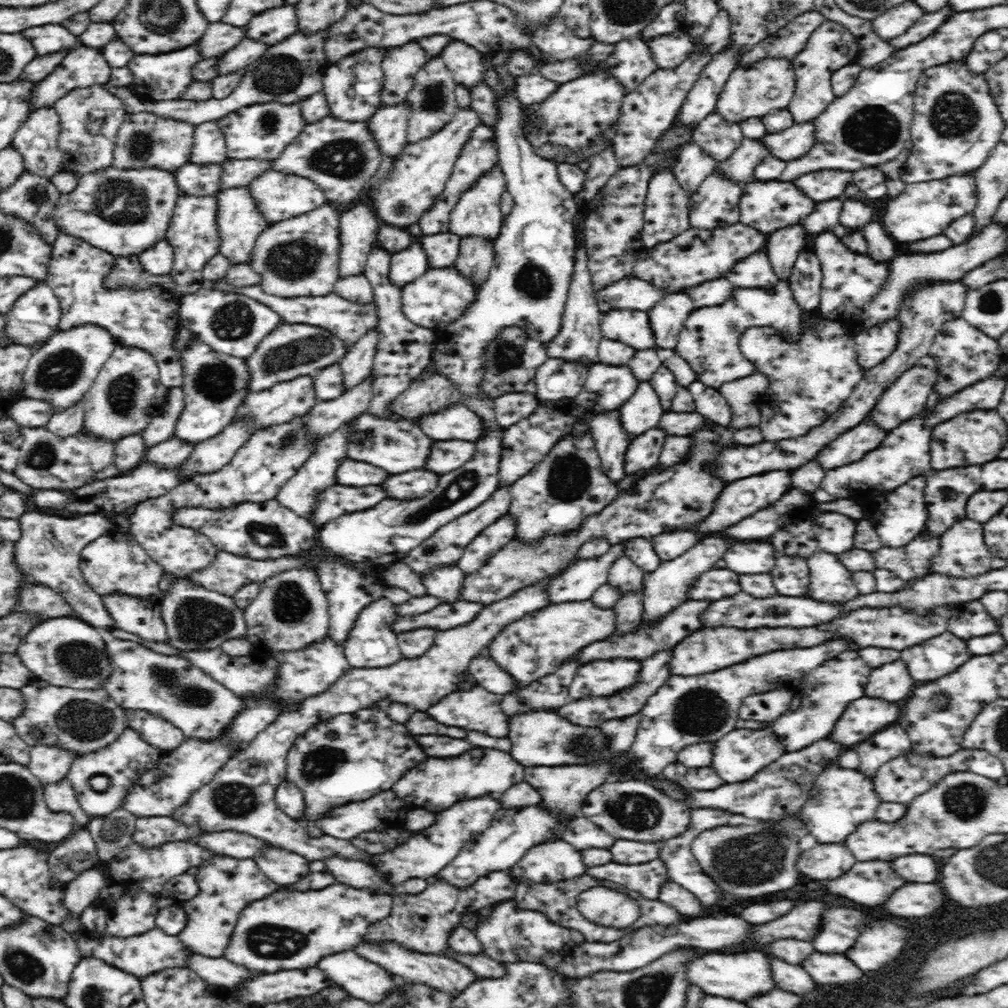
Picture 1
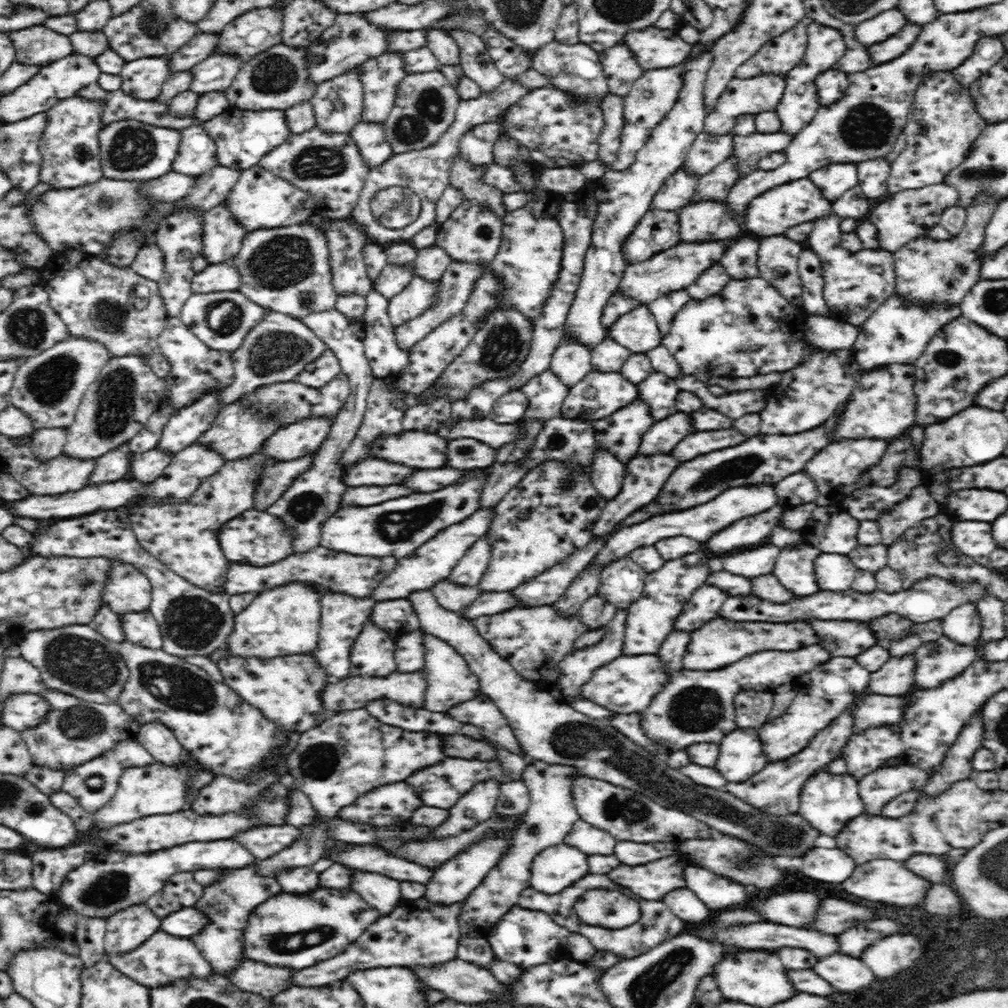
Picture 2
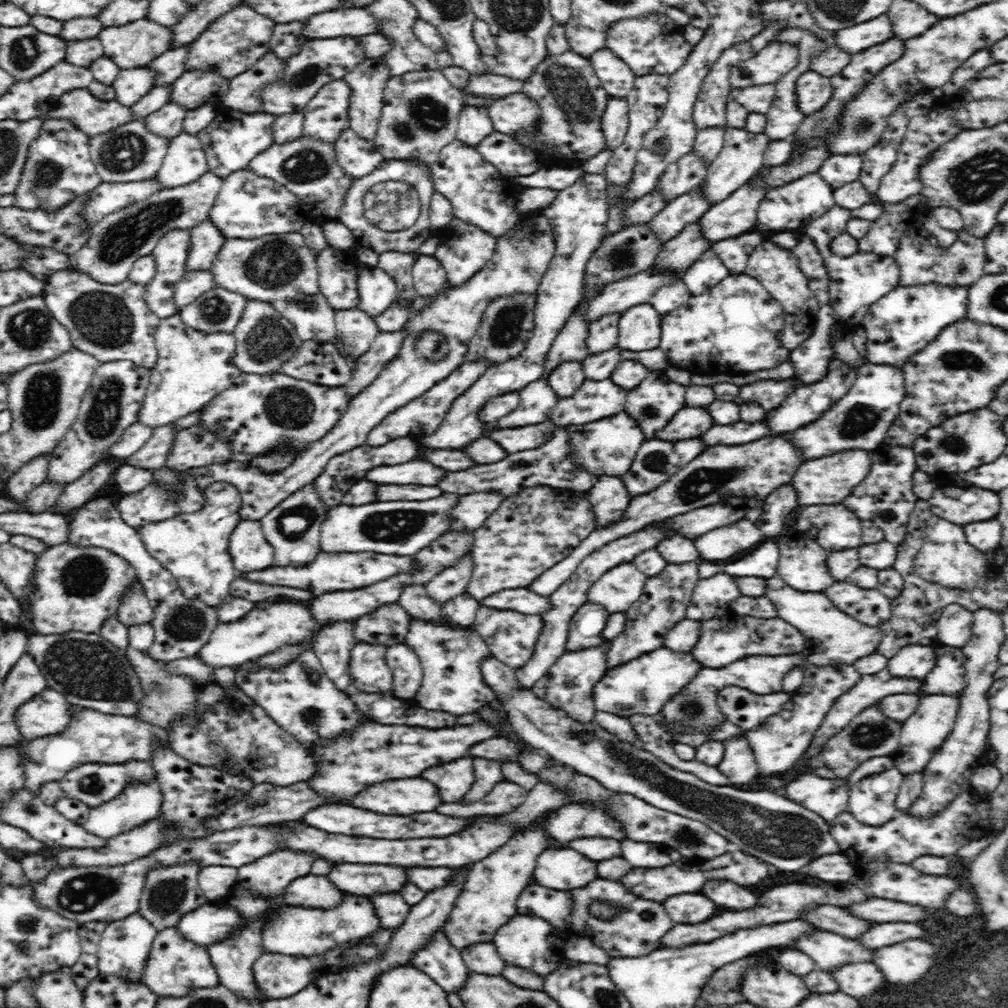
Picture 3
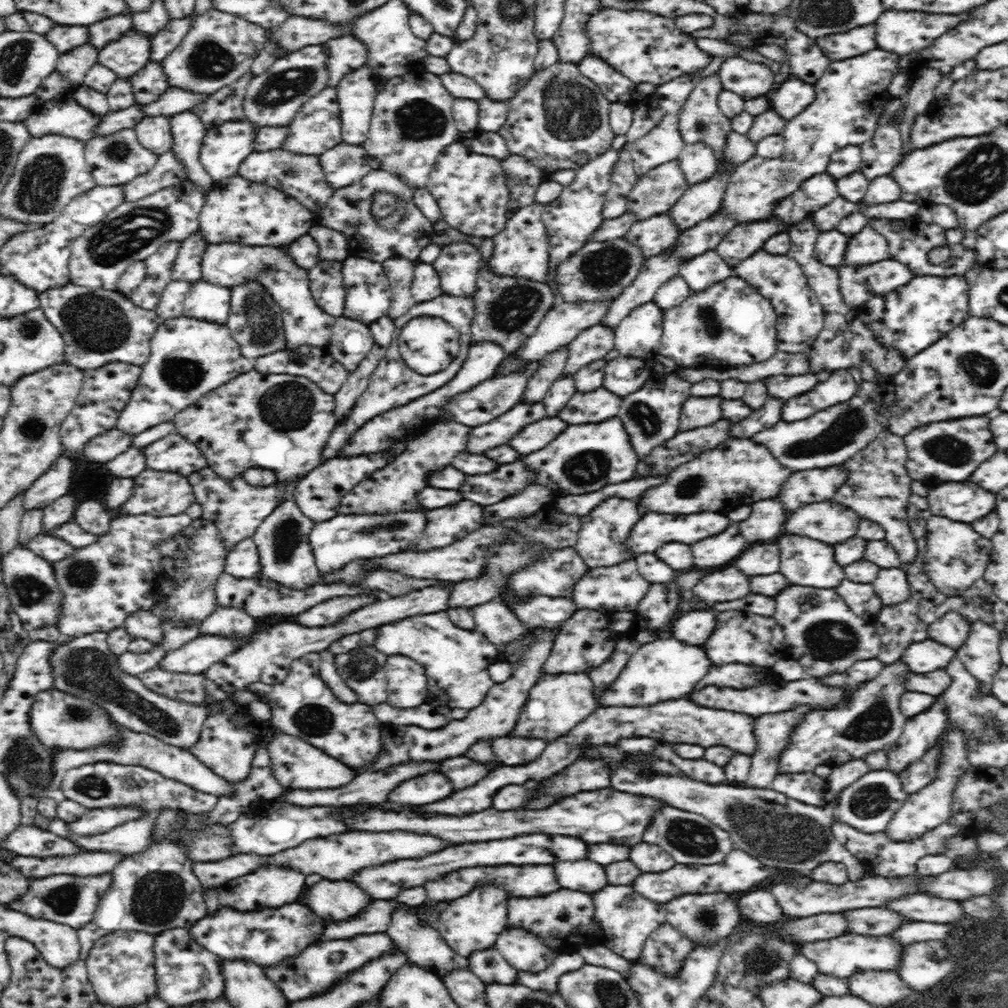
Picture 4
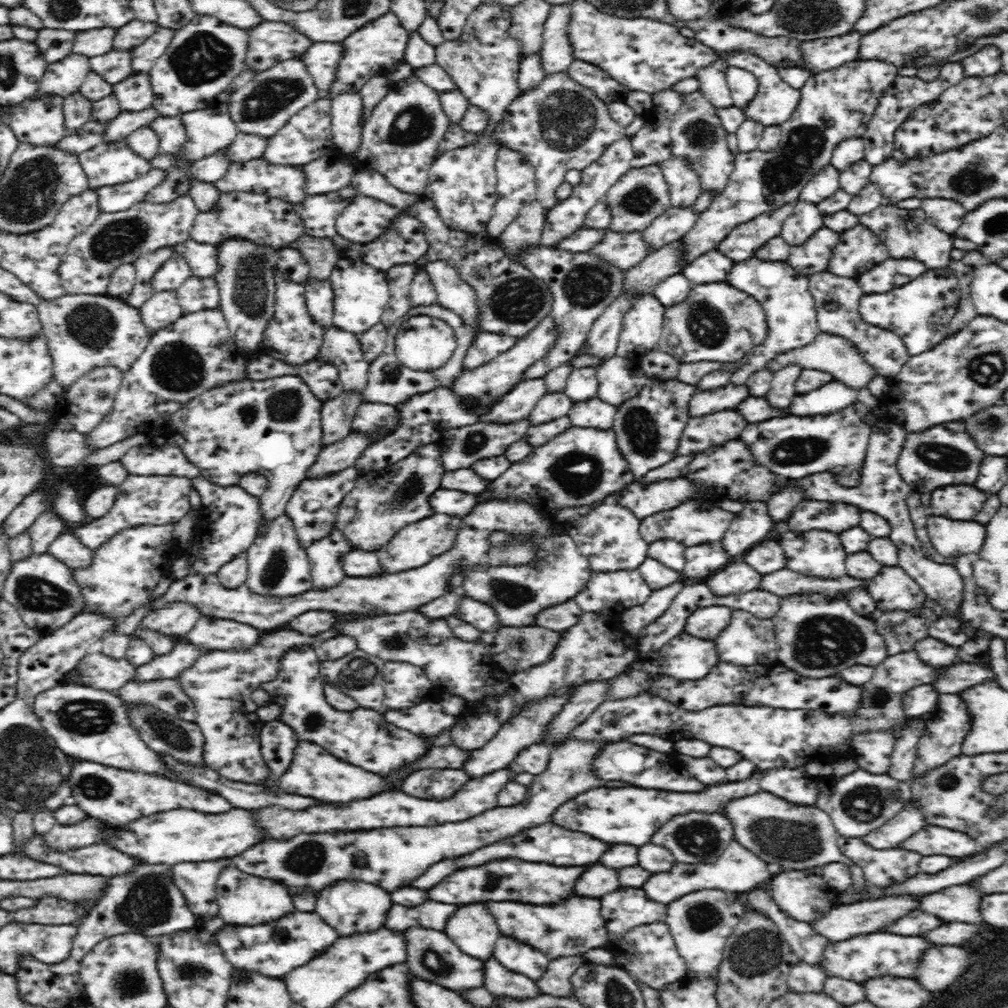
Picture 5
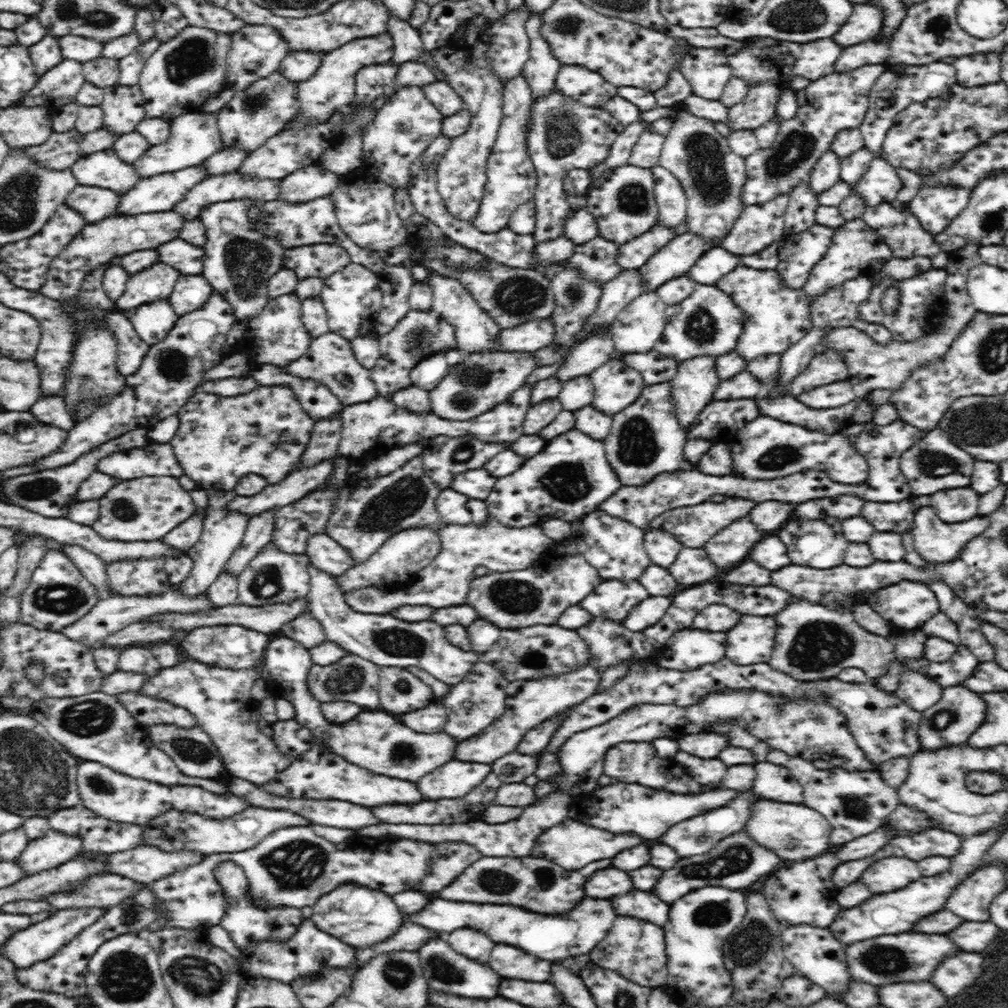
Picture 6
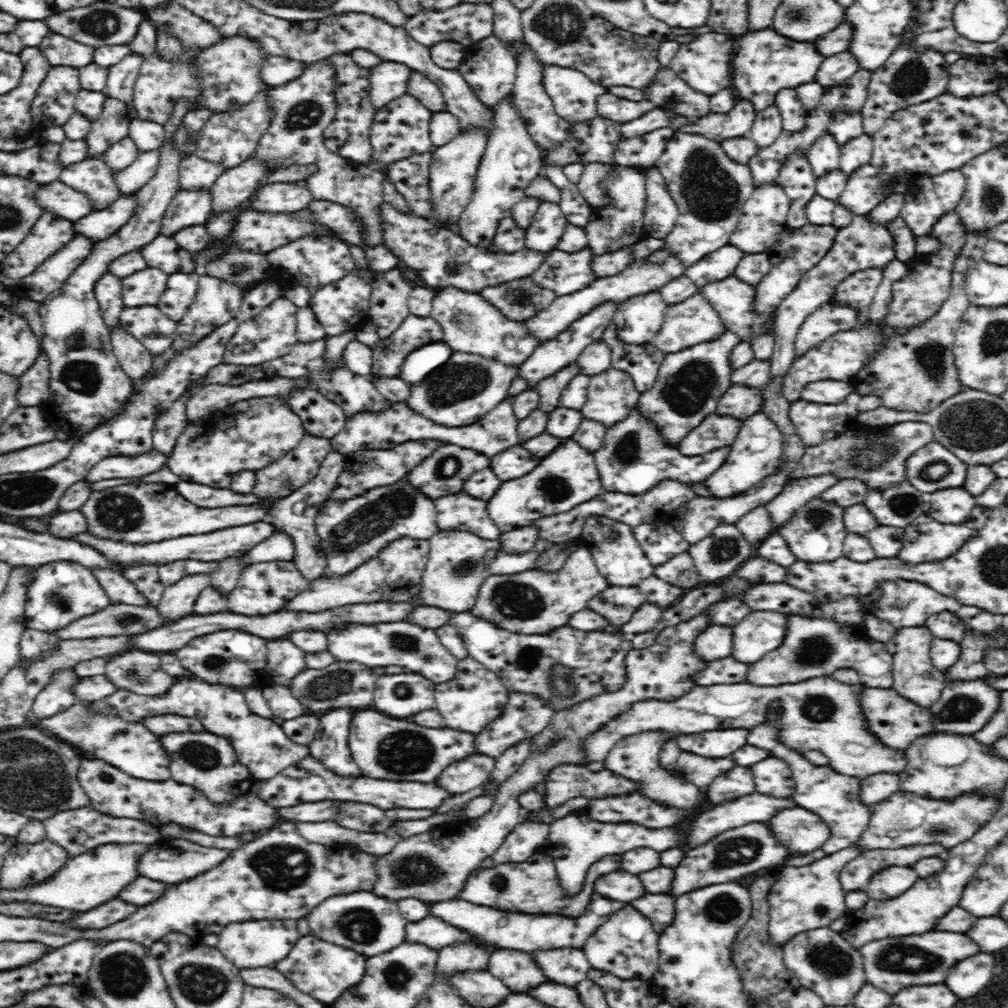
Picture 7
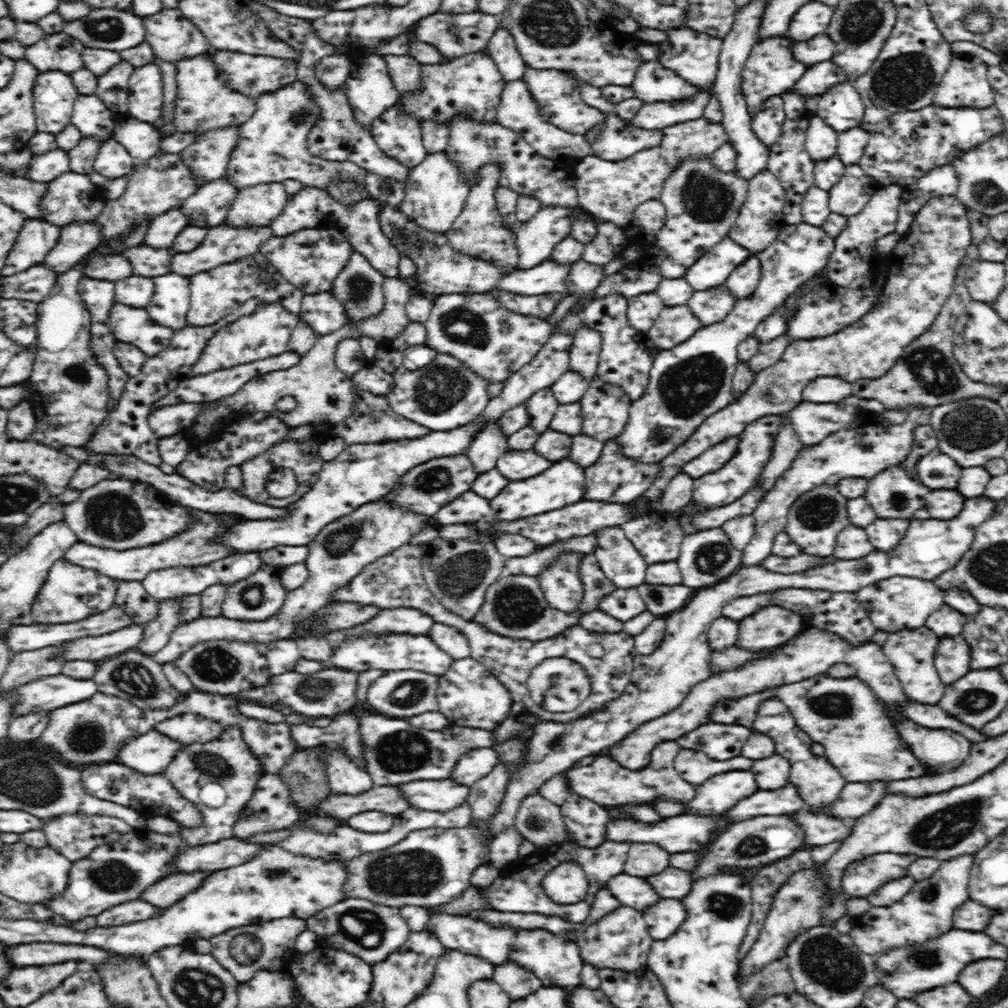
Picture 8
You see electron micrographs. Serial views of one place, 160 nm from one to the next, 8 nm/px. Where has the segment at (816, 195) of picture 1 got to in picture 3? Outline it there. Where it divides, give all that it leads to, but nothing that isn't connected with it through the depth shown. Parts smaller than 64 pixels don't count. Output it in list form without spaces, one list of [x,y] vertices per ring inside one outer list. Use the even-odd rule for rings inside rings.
[[[832,155],[822,162],[818,173],[833,189],[844,183],[855,181],[861,172],[860,155]]]

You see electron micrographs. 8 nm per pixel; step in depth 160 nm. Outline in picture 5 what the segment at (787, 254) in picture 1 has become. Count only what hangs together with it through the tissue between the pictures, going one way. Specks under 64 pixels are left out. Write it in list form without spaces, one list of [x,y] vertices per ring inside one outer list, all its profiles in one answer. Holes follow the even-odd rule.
[[[756,256],[739,263],[734,262],[726,282],[756,298],[763,306],[768,322],[767,342],[737,362],[742,366],[728,380],[732,386],[744,386],[748,377],[757,369],[764,369],[769,360],[811,344],[821,333],[815,300],[809,292],[809,278],[804,277],[790,262],[760,260]]]

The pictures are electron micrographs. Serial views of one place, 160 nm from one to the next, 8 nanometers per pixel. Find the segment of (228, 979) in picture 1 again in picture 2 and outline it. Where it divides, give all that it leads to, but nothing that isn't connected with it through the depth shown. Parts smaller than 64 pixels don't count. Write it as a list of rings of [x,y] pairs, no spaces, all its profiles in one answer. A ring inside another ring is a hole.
[[[252,960],[242,962],[234,972],[226,971],[225,974],[225,978],[234,982],[241,991],[256,993],[264,998],[284,992],[284,980],[288,980],[288,972],[276,972],[276,968],[268,968],[268,964],[252,964]]]

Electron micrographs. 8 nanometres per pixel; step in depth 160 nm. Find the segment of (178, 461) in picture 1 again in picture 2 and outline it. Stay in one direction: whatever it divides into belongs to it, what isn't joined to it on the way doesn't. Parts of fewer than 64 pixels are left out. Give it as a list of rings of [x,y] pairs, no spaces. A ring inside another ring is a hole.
[[[157,448],[142,453],[132,453],[127,478],[133,478],[142,484],[150,484],[170,464],[172,455],[169,452],[160,452]]]

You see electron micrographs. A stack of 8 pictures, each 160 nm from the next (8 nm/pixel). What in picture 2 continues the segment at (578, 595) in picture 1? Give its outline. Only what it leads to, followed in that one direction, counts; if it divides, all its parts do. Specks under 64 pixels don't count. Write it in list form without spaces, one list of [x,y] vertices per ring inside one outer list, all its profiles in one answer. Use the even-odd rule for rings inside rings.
[[[774,484],[738,486],[738,488],[732,488],[732,490],[724,490],[718,498],[714,498],[714,500],[710,500],[706,504],[700,504],[700,506],[694,508],[690,506],[687,509],[688,512],[684,512],[684,510],[675,511],[670,516],[668,514],[656,514],[654,518],[646,518],[645,520],[640,520],[638,524],[632,524],[632,526],[625,526],[616,530],[612,536],[606,539],[604,548],[602,548],[598,553],[598,557],[590,565],[596,565],[596,567],[600,567],[600,570],[602,570],[604,566],[629,556],[629,552],[632,552],[635,548],[656,544],[663,538],[687,536],[688,538],[698,540],[698,542],[704,542],[714,532],[730,526],[732,522],[736,522],[740,518],[746,518],[750,514],[760,514],[764,510],[770,510],[776,504],[778,504],[778,498],[776,498]]]

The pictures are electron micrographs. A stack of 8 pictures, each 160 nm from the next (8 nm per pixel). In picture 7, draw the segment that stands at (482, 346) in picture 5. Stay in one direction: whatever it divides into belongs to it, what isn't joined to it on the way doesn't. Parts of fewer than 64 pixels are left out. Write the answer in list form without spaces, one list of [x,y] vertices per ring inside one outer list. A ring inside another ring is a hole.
[[[658,249],[646,258],[632,261],[630,266],[626,267],[616,276],[608,276],[592,281],[588,288],[578,290],[574,294],[558,296],[548,308],[544,311],[539,311],[535,316],[528,318],[525,324],[530,329],[530,335],[540,344],[556,338],[557,334],[564,332],[576,320],[582,316],[589,314],[599,305],[606,302],[612,302],[620,305],[626,299],[630,299],[642,294],[659,291],[674,278],[685,275],[685,266],[675,257],[669,254],[665,249]]]

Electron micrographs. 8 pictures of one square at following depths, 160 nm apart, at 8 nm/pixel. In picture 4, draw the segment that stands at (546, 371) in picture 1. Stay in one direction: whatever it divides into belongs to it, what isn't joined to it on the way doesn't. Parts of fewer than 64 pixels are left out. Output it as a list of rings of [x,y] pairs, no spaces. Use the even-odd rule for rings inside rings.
[[[543,401],[516,403],[503,416],[487,424],[471,428],[472,453],[482,454],[500,444],[508,444],[519,430],[546,417],[548,412]]]

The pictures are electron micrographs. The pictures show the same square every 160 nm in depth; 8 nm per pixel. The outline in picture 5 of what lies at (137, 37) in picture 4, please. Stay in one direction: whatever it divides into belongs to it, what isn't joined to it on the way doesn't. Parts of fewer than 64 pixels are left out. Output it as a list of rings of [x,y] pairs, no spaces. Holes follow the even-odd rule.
[[[113,48],[110,52],[93,56],[89,60],[89,67],[92,72],[104,76],[104,81],[114,85],[134,74],[132,56],[132,49]]]

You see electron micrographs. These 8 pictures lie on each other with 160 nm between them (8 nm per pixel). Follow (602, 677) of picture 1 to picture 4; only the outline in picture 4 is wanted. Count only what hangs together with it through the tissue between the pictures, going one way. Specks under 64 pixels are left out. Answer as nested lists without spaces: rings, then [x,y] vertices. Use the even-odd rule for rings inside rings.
[[[676,638],[656,639],[636,650],[616,680],[601,690],[597,706],[652,707],[664,700],[686,698],[710,668],[712,664],[708,664],[702,646],[684,644]]]

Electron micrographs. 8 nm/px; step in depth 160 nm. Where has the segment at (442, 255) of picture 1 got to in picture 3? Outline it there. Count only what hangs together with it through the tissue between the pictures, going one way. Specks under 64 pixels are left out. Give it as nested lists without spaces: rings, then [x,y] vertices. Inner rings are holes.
[[[417,254],[413,264],[413,286],[417,297],[434,297],[446,282],[447,272],[438,257]]]

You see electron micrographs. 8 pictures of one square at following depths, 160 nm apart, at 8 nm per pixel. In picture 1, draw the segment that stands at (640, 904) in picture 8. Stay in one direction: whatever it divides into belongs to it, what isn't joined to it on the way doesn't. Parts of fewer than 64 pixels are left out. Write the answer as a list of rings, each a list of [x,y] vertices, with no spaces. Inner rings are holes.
[[[564,840],[540,844],[527,850],[528,854],[511,866],[512,878],[544,882],[544,880],[568,880],[568,876],[582,876],[582,854]]]

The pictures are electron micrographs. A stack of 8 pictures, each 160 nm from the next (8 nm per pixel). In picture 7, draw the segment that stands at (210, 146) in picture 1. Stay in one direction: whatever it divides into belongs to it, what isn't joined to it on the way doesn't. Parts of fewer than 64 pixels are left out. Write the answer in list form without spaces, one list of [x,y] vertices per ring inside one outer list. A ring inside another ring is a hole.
[[[60,180],[44,185],[38,192],[38,201],[44,211],[70,221],[81,219],[95,211],[84,191],[74,189]]]

